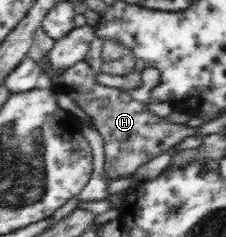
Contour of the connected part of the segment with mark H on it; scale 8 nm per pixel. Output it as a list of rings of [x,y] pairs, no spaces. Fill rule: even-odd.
[[[48,57],[44,58],[40,65],[44,74],[50,76],[50,89],[55,93],[63,92],[71,95],[91,118],[92,125],[100,132],[105,149],[104,171],[112,179],[135,173],[140,165],[182,143],[184,139],[199,135],[196,128],[176,125],[170,123],[168,119],[153,115],[146,105],[131,98],[126,90],[102,85],[96,79],[96,72],[84,60],[62,73],[51,71]]]

